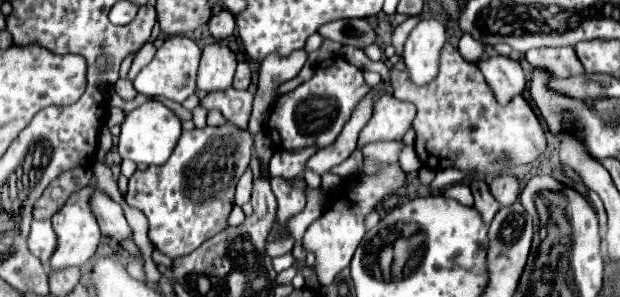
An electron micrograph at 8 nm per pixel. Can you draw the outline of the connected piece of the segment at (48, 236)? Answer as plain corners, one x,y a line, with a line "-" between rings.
34,220
32,222
28,248
42,264
48,264
48,258
56,250
56,232
54,232
50,220

